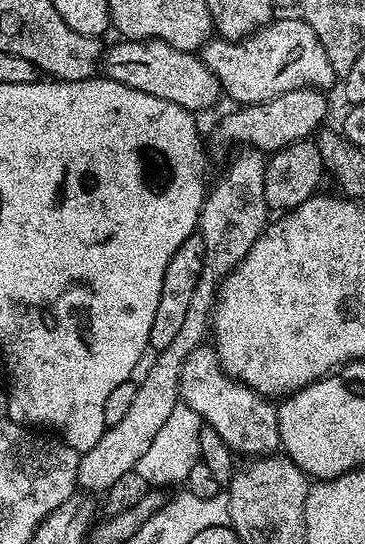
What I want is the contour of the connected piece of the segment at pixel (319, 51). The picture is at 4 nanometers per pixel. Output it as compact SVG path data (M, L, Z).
M301 17L275 18L261 31L237 41L215 38L201 48L200 58L218 79L221 90L225 94L227 91L238 105L264 103L278 95L305 87L327 89L336 83L332 61L328 61L324 45L320 45L316 33L312 33L312 25L308 25Z

